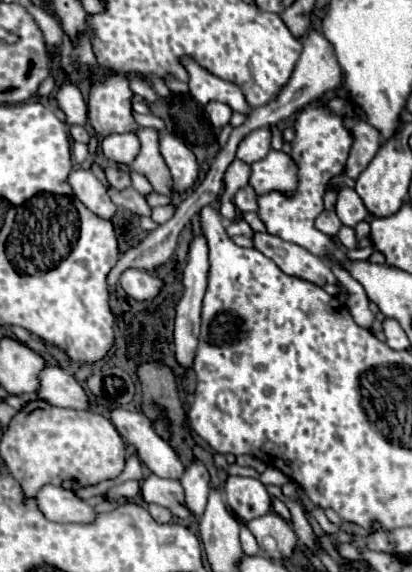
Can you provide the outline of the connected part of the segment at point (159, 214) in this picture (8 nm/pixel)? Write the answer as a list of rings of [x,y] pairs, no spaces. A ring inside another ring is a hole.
[[[166,205],[166,207],[154,207],[154,209],[152,209],[152,219],[154,219],[158,225],[166,223],[166,221],[168,221],[172,215],[174,215],[174,205]]]

